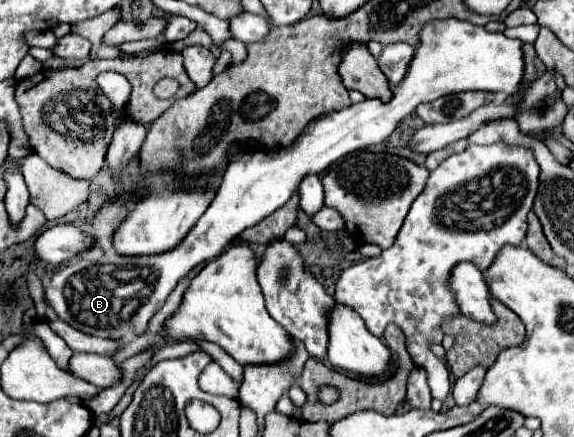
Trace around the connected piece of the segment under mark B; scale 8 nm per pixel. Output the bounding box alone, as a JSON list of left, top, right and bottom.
[45,19,523,341]

